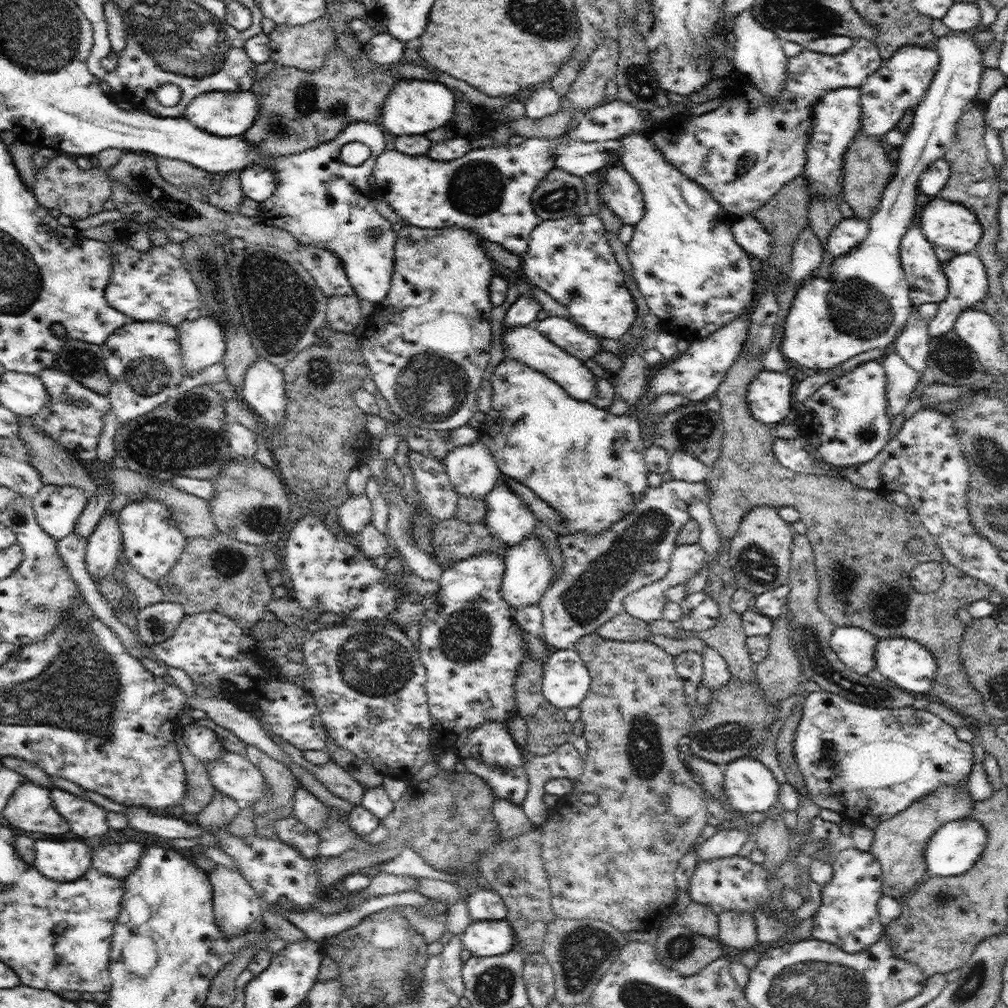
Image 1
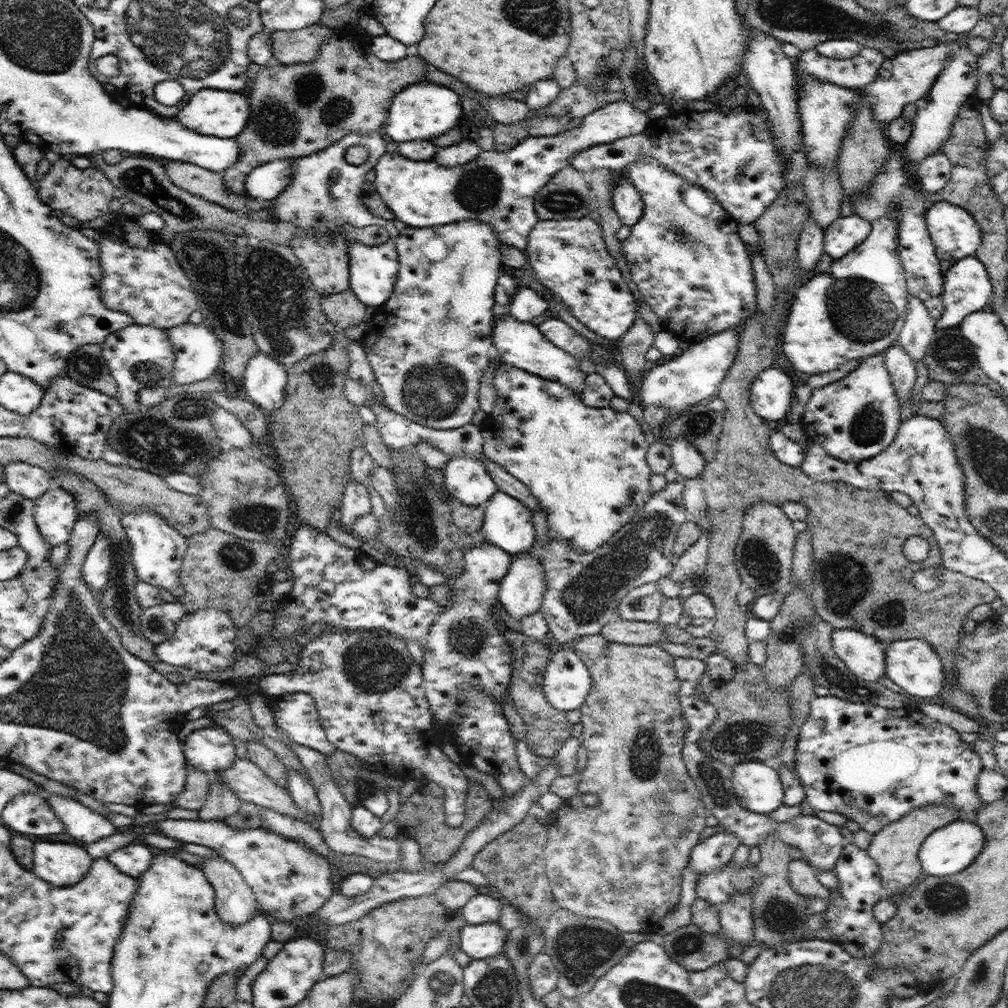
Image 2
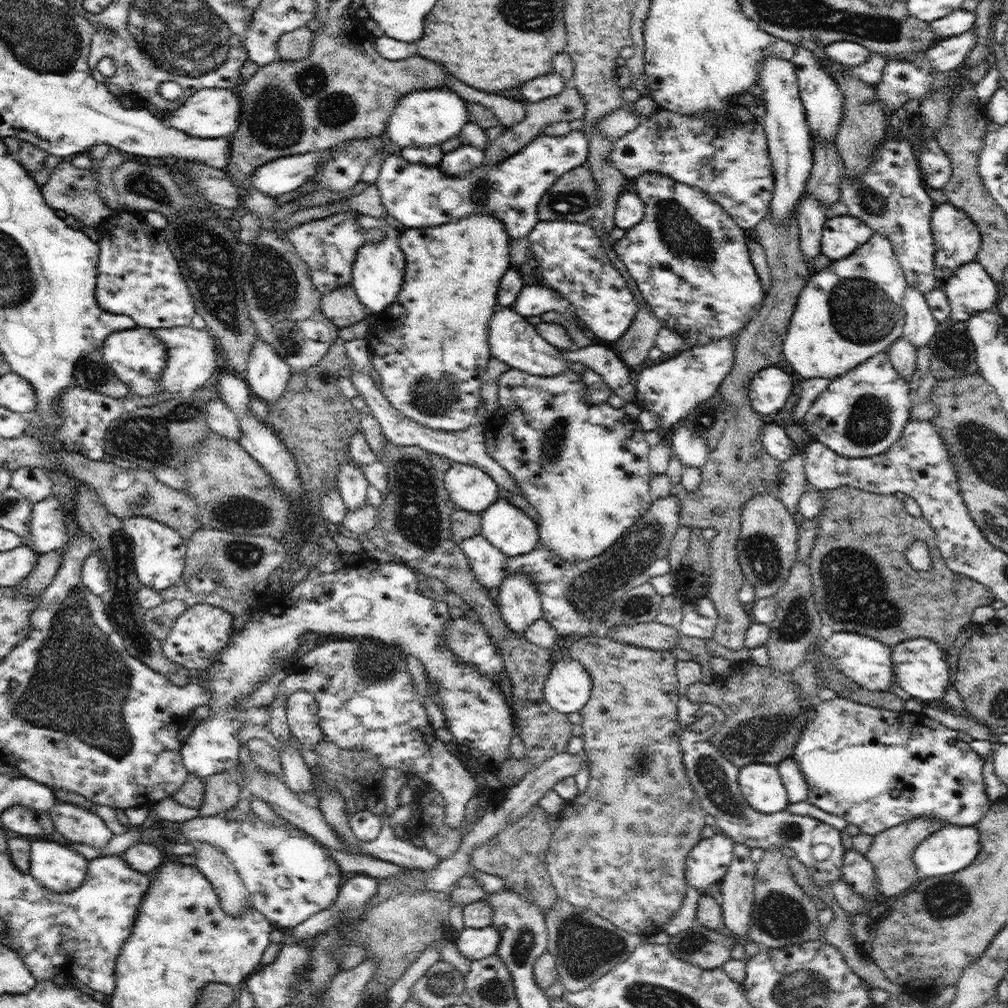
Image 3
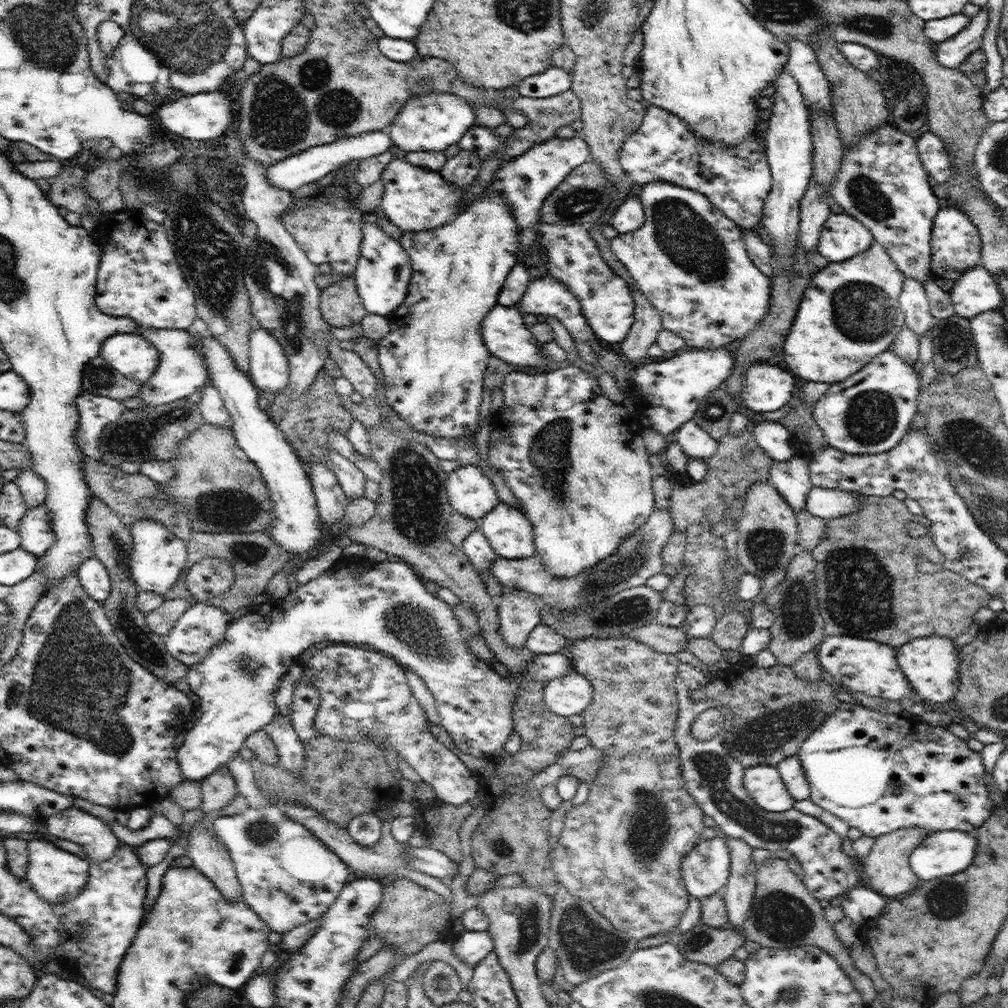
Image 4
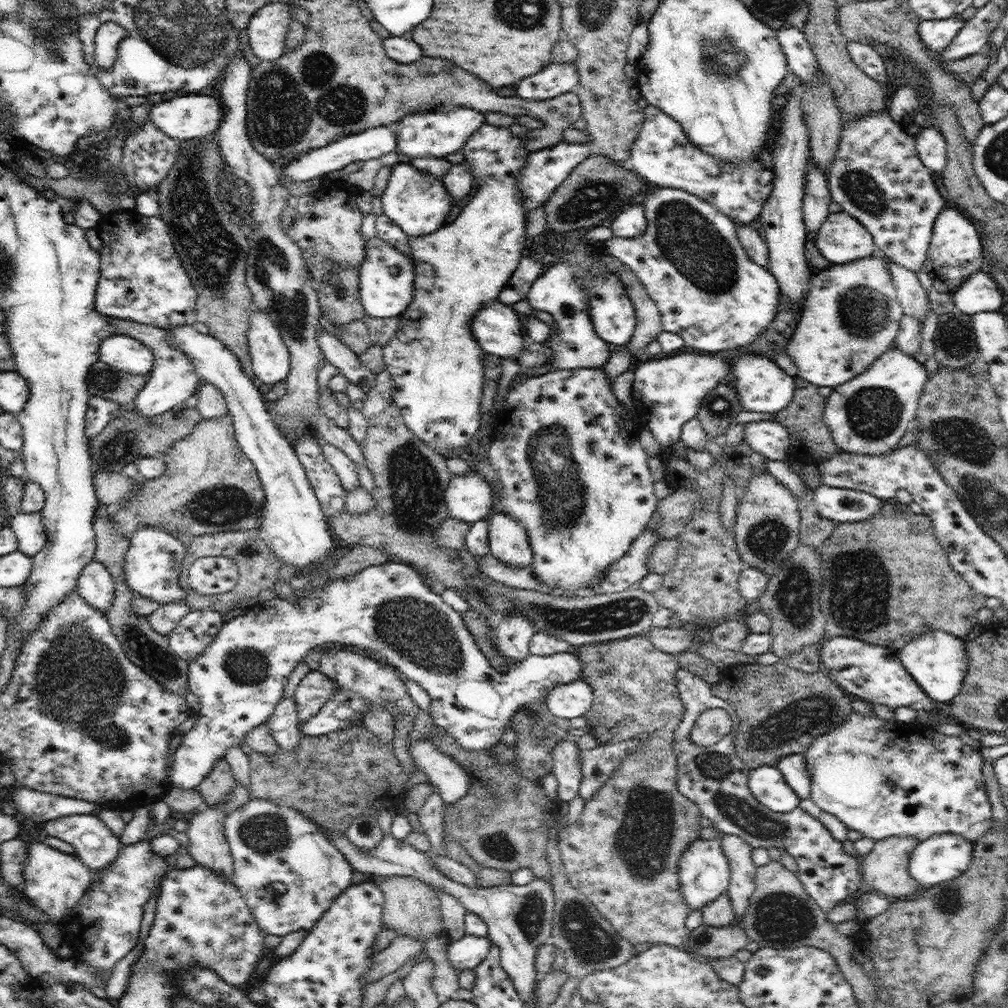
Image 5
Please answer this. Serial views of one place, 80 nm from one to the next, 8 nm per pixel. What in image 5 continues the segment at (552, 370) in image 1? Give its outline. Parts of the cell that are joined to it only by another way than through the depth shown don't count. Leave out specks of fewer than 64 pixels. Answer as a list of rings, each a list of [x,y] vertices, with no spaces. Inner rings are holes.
[[[498,300],[483,306],[472,319],[471,333],[480,345],[484,353],[493,354],[500,358],[514,358],[519,360],[519,354],[525,349],[528,340],[524,332],[524,323],[521,322],[520,314],[514,311],[512,305],[504,304]]]

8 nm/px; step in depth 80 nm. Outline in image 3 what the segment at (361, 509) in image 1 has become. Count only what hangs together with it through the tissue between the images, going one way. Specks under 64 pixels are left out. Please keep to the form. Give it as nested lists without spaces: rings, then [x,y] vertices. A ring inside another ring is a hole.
[[[343,462],[337,472],[337,489],[346,503],[347,510],[353,511],[363,507],[367,502],[368,479],[362,469],[352,462]]]

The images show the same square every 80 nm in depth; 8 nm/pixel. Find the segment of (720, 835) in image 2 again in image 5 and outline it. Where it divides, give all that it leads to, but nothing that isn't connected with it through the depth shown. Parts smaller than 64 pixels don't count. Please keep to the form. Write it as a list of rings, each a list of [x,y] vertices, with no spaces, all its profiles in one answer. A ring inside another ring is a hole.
[[[720,837],[693,840],[682,853],[679,863],[679,883],[682,898],[689,909],[702,910],[712,900],[726,892],[729,885],[730,868],[728,859],[721,849]]]

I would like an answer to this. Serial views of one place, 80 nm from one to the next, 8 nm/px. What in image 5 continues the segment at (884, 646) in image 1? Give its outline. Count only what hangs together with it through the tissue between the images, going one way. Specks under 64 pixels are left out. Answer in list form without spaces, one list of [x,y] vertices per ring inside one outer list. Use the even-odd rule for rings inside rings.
[[[942,630],[924,631],[904,649],[898,650],[904,669],[922,687],[922,690],[936,702],[947,703],[962,690],[963,680],[968,669],[968,656],[964,638],[948,634]]]

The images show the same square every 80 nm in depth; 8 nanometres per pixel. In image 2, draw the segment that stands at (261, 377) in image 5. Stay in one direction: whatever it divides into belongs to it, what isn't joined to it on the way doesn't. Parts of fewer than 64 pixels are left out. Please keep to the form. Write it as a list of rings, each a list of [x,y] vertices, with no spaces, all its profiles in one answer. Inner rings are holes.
[[[256,353],[246,365],[240,388],[244,398],[257,404],[269,417],[284,402],[287,366],[264,353]]]

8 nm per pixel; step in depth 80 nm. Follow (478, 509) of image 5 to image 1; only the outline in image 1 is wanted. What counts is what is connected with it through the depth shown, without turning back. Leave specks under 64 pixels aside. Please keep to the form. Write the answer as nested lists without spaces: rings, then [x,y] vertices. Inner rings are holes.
[[[481,438],[468,446],[453,447],[443,463],[456,492],[468,498],[484,499],[501,476],[495,458]]]

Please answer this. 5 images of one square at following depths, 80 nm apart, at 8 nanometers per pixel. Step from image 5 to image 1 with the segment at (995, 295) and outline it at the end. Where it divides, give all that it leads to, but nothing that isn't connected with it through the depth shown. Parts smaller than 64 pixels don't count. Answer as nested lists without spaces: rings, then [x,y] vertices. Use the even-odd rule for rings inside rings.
[[[975,252],[957,254],[942,265],[948,279],[949,291],[947,297],[939,303],[938,314],[929,321],[931,338],[950,332],[962,312],[980,306],[981,300],[986,296],[989,289],[986,267]]]

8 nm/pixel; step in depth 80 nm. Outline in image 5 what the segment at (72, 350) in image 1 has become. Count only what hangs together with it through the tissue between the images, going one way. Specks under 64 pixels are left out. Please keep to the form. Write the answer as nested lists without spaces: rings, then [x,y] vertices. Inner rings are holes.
[[[98,360],[90,367],[86,384],[91,396],[127,405],[132,404],[148,380],[148,373],[146,376],[134,376]]]

